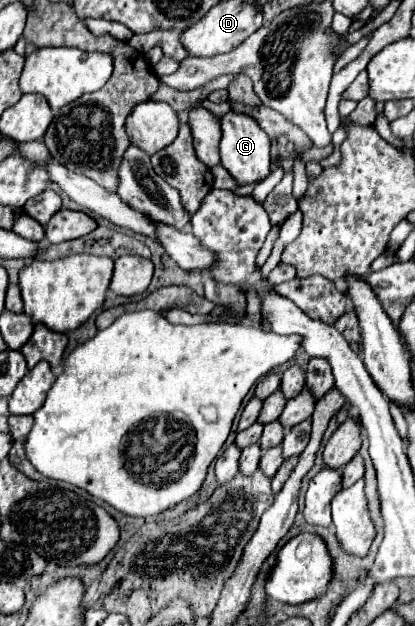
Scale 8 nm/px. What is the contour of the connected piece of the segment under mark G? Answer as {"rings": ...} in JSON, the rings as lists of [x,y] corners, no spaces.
{"rings":[[[228,110],[222,118],[222,140],[220,140],[220,158],[222,158],[222,166],[238,180],[240,186],[256,182],[256,180],[264,180],[270,172],[270,140],[268,134],[260,128],[260,124],[244,114],[244,112],[236,112],[236,110]]]}

